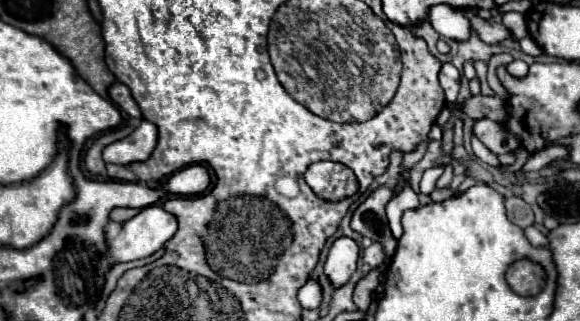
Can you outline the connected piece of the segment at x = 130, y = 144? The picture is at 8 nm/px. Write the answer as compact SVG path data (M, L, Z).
M143 120L133 134L109 144L103 150L103 160L111 164L129 166L133 162L145 162L157 144L157 126Z

